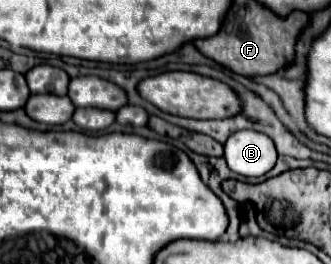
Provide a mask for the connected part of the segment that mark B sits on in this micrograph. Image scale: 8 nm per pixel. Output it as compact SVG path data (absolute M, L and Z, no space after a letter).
M237 131L225 143L225 159L231 171L243 177L261 177L275 167L275 143L257 131Z

